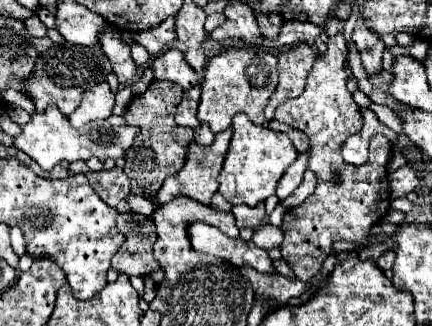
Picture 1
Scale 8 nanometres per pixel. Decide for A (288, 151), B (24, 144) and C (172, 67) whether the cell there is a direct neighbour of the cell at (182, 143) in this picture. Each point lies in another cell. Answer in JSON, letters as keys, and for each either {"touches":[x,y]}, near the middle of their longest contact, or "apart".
{"A":"apart","B":{"touches":[135,140]},"C":{"touches":[171,82]}}

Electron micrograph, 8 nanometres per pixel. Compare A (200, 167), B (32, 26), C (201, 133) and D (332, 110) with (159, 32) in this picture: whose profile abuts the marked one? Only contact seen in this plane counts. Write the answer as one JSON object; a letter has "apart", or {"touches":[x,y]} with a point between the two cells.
{"A":"apart","B":"apart","C":"apart","D":"apart"}

